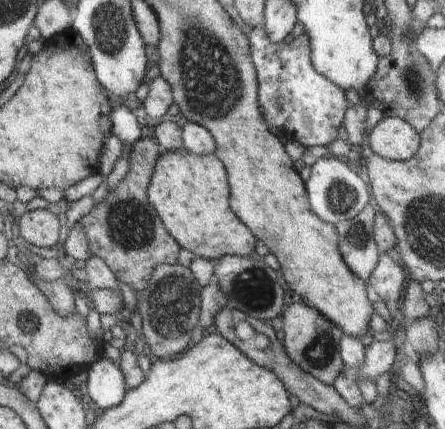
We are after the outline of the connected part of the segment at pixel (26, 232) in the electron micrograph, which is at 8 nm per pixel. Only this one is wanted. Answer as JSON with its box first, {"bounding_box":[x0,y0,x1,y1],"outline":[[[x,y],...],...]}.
{"bounding_box":[16,209,60,248],"outline":[[[48,209],[26,211],[16,221],[19,226],[16,232],[20,233],[29,244],[50,248],[60,238],[58,214],[50,214]]]}

